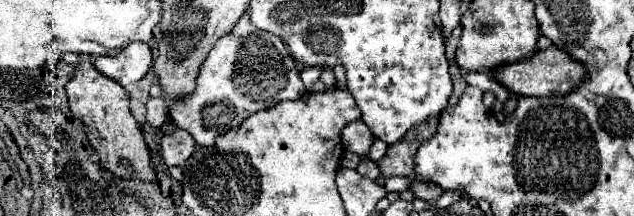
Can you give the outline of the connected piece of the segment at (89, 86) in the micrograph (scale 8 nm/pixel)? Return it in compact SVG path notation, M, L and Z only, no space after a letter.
M84 55L84 61L76 67L74 77L66 85L66 93L70 97L70 111L76 119L84 123L84 131L90 139L90 145L100 155L102 169L110 171L120 179L140 179L140 181L156 181L156 171L150 161L150 151L144 141L142 129L130 113L128 95L116 81L104 77L94 67L94 57Z

